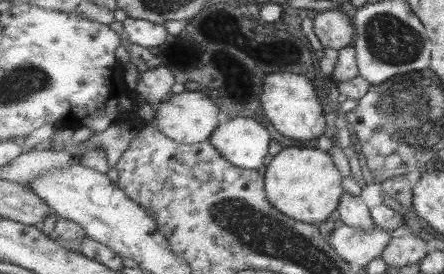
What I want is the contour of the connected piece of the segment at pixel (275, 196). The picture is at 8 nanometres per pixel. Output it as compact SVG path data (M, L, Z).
M287 147L273 157L267 166L266 193L269 202L284 215L298 221L320 224L341 205L342 173L332 157L320 149Z

